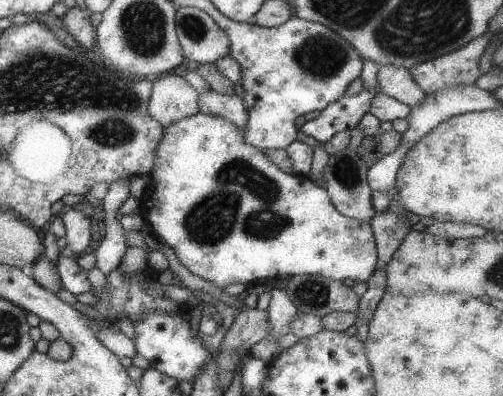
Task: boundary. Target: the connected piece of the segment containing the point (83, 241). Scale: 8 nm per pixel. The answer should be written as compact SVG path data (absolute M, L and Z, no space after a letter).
M64 208L60 217L65 225L65 240L67 247L77 259L86 252L89 252L90 225L87 215L83 211Z

